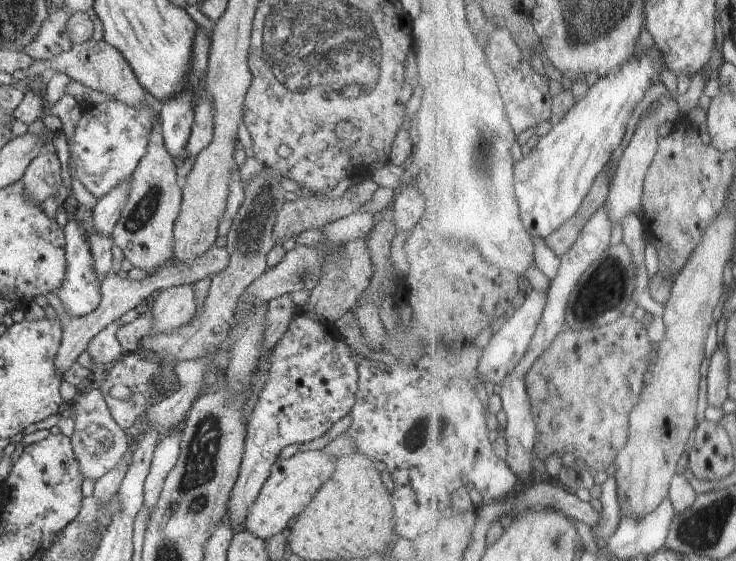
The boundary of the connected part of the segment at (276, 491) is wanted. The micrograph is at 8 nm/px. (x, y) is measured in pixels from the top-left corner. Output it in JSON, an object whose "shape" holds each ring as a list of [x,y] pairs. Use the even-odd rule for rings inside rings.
{"shape":[[[322,450],[297,451],[288,459],[278,458],[257,499],[249,508],[245,528],[264,540],[286,531],[290,518],[298,516],[311,503],[318,489],[333,477],[336,461],[337,458]]]}

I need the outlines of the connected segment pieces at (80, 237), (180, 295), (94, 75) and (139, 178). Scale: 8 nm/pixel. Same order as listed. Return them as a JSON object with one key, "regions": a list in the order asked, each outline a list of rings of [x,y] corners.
{"regions":[[[[68,219],[66,227],[63,229],[65,235],[66,278],[64,278],[64,284],[60,286],[60,290],[57,291],[64,310],[72,319],[91,314],[102,301],[101,282],[96,278],[91,248],[86,242],[84,237],[85,229],[80,223],[80,221],[76,222],[74,219]]],[[[191,284],[178,285],[162,290],[150,309],[151,330],[149,335],[169,334],[188,324],[196,314],[194,290]]],[[[104,39],[101,41],[87,41],[84,43],[74,42],[70,51],[62,52],[59,56],[47,62],[34,61],[27,69],[26,82],[33,83],[41,75],[44,68],[50,68],[54,72],[66,74],[74,81],[80,82],[92,90],[105,93],[112,98],[128,104],[128,106],[146,106],[148,93],[139,84],[130,64],[124,59],[116,48],[107,44]]],[[[154,122],[146,154],[131,177],[128,200],[112,232],[113,244],[120,247],[124,257],[148,274],[173,261],[173,228],[182,206],[182,183],[177,180],[177,168],[164,145],[162,122]]]]}

